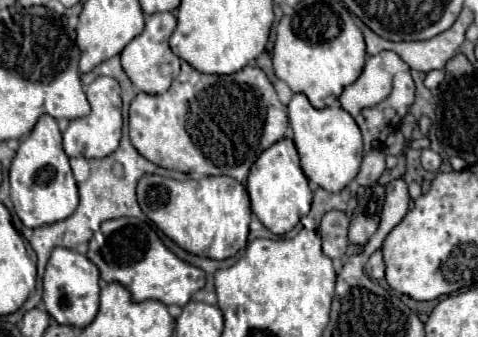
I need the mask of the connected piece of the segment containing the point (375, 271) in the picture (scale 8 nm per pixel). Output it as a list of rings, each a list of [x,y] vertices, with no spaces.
[[[377,250],[377,252],[371,254],[371,258],[365,264],[365,270],[367,270],[369,278],[375,278],[375,280],[381,280],[385,276],[385,264],[383,264],[381,250]]]

